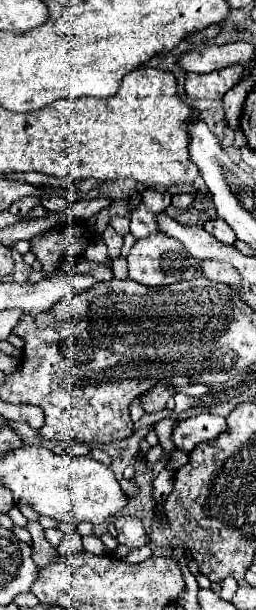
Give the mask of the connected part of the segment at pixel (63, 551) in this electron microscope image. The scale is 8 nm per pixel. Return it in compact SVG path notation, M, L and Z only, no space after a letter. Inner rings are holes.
M77 532L65 535L58 551L60 551L60 555L74 555L76 551L82 551L81 536Z

